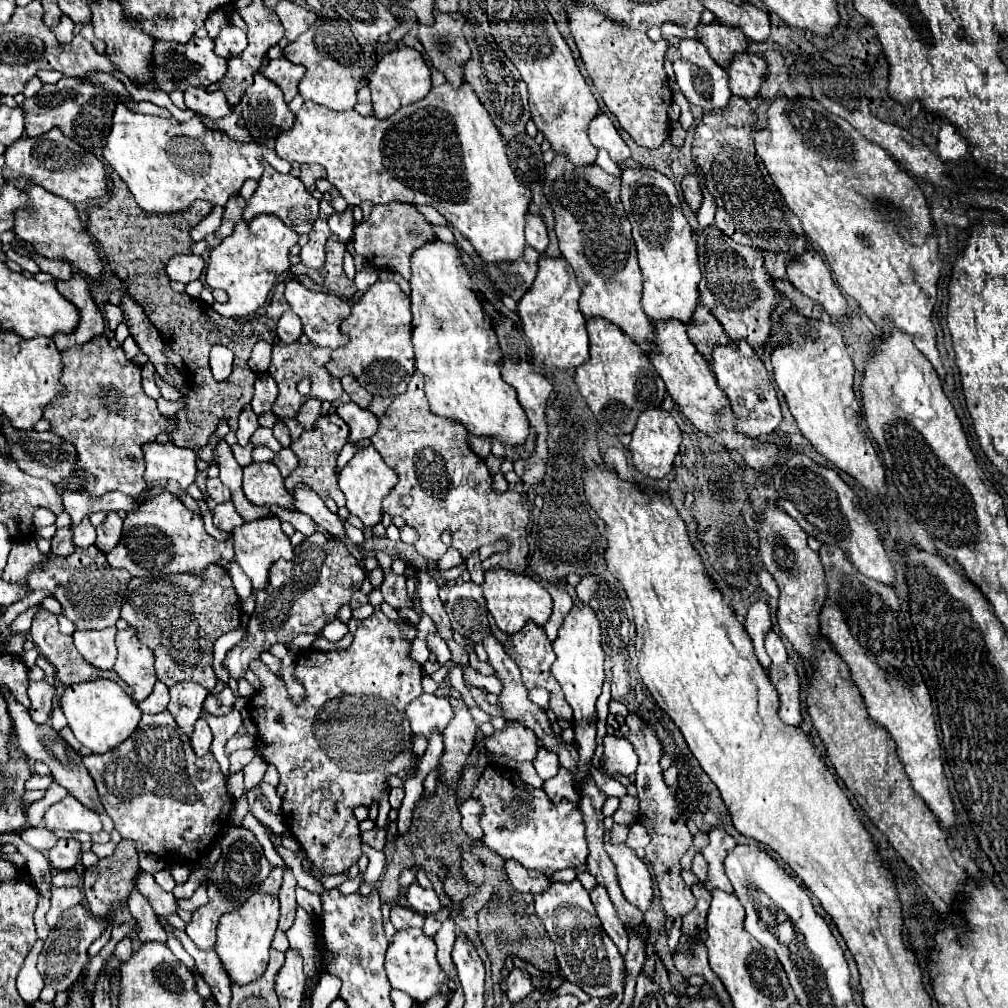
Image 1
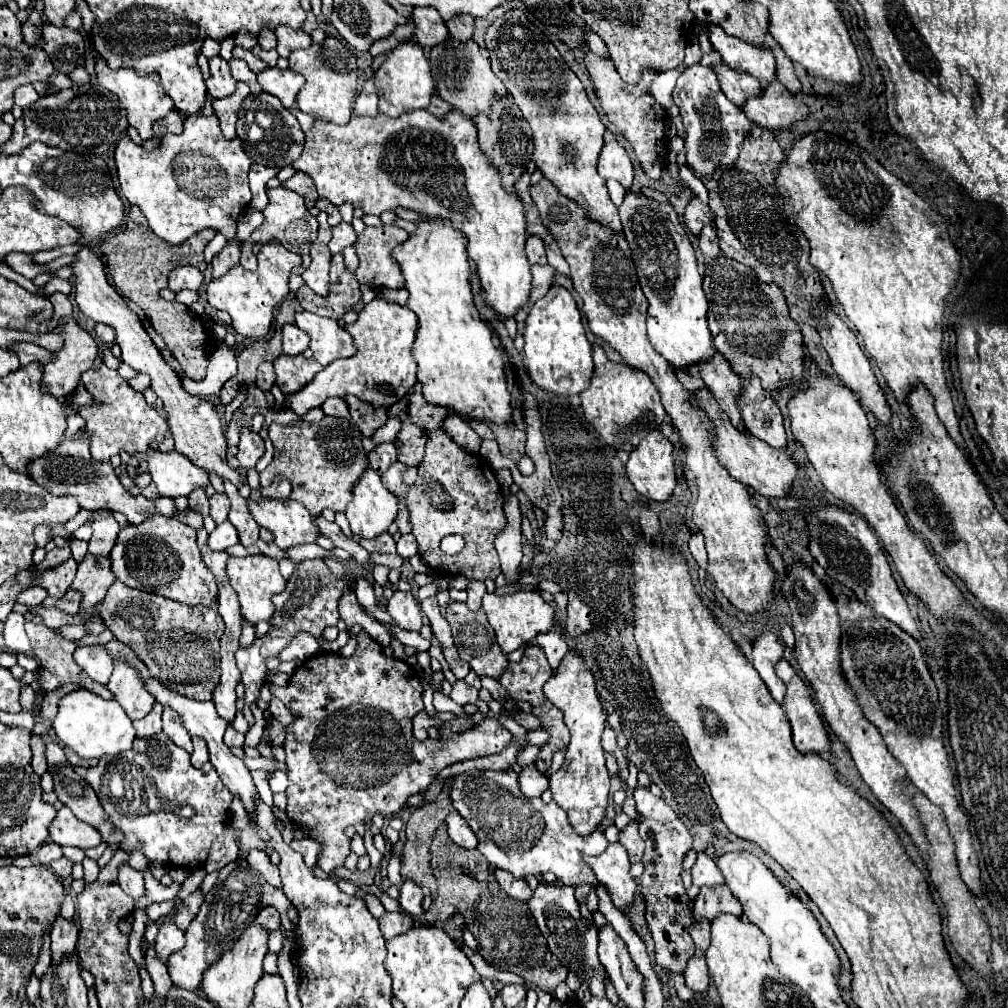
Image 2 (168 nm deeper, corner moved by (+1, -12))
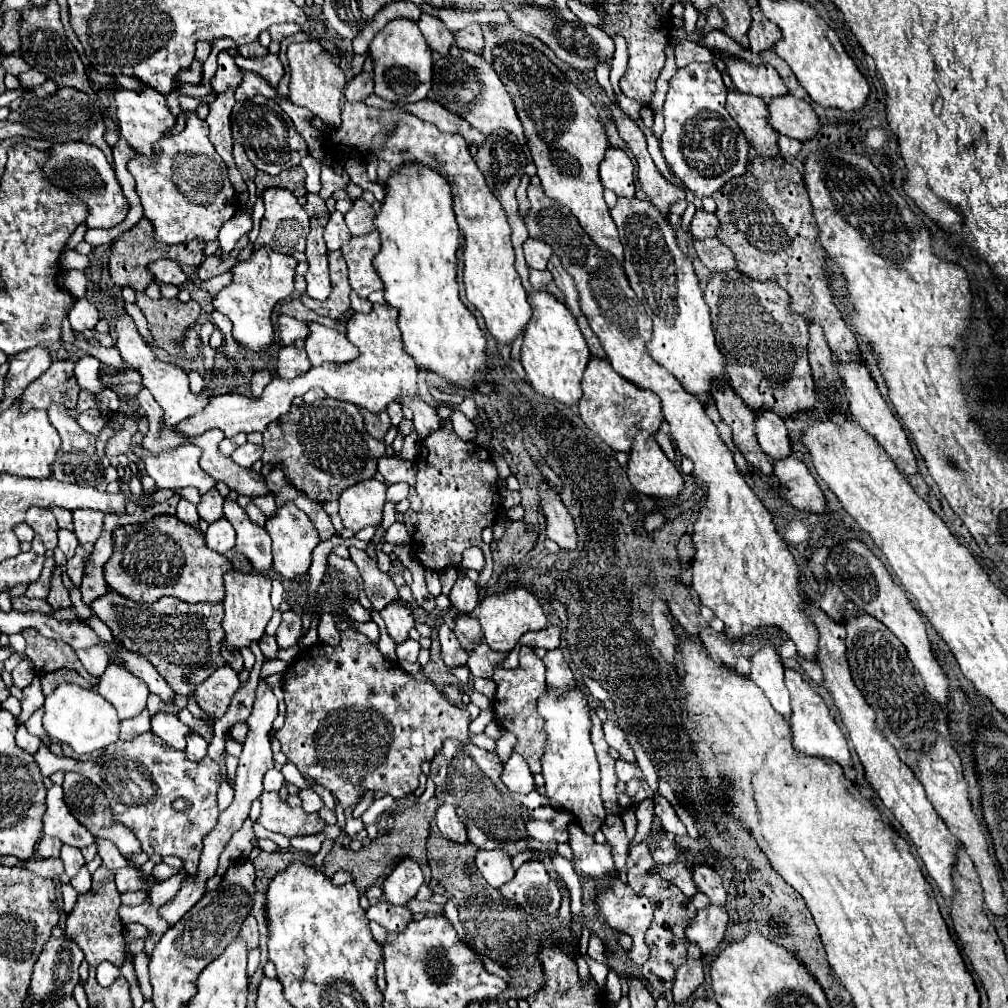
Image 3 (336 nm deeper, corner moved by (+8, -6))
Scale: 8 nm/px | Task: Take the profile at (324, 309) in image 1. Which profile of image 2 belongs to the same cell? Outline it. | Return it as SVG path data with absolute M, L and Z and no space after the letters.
M302 312L296 314L296 326L310 334L310 350L314 352L314 360L322 366L328 366L338 358L350 358L356 354L352 336L332 318Z

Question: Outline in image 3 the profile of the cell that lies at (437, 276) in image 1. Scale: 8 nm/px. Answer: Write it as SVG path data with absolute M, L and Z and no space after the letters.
M409 164L405 166L405 170L399 170L397 174L393 174L393 178L389 178L389 186L385 188L387 196L385 196L385 202L383 202L383 208L381 212L375 216L375 228L379 230L381 234L381 250L379 254L373 258L373 266L375 270L381 274L381 280L385 284L385 300L387 304L395 306L399 310L399 328L401 328L401 334L403 334L403 348L405 352L415 360L415 364L419 368L425 368L441 378L447 378L453 386L459 386L459 388L473 388L473 380L481 374L481 372L487 372L487 352L485 352L485 334L483 330L479 328L477 324L477 318L471 314L471 310L461 302L459 298L459 286L457 286L457 248L459 248L459 228L457 228L457 222L455 222L455 214L453 214L453 208L451 208L451 188L449 184L445 182L445 178L441 178L437 172L429 170L429 168L423 168L423 166L417 166L417 164Z

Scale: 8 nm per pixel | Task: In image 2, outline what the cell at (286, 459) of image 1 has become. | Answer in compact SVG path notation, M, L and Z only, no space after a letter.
M276 476L276 480L268 488L262 488L262 496L286 500L290 496L290 484L288 484L288 480L284 476Z

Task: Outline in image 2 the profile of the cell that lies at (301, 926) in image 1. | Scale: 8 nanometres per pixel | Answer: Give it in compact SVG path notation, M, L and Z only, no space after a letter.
M246 860L230 862L228 866L224 866L220 870L220 878L218 878L216 886L206 894L206 900L200 906L200 912L196 914L196 918L190 922L190 926L186 930L186 946L182 950L174 952L168 958L168 974L170 974L172 982L174 982L174 986L190 990L190 992L196 992L200 988L200 984L202 984L202 974L228 948L232 948L232 944L236 944L240 934L254 922L256 914L266 906L274 906L280 912L282 926L288 930L288 936L292 940L298 940L298 934L296 934L296 920L298 920L296 910L288 902L284 892L272 888L256 868L248 866Z

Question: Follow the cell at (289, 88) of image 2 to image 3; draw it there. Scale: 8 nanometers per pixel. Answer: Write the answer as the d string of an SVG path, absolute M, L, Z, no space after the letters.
M267 54L267 56L261 56L261 58L243 58L243 56L237 56L235 62L237 62L237 66L241 66L245 70L257 72L273 88L277 88L281 78L285 76L285 68L283 68L279 56L275 56L275 54Z

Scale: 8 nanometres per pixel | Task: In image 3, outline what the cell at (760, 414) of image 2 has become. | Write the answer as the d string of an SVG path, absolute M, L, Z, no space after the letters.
M759 410L755 414L755 436L763 452L771 458L789 456L791 442L783 418L771 410Z

